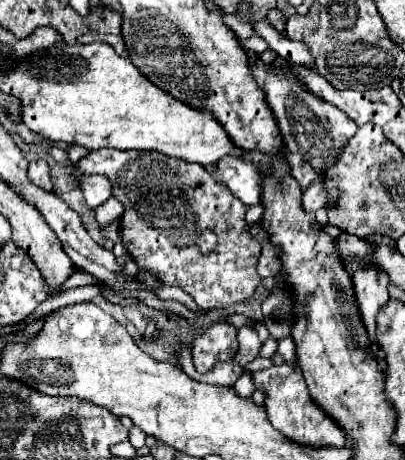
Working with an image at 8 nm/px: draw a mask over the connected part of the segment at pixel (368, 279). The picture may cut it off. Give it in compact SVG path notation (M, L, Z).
M358 269L352 275L354 281L354 289L356 289L356 299L358 299L358 307L364 319L364 325L368 329L370 341L372 341L372 349L378 351L376 345L376 313L388 303L388 277L384 277L384 273L380 273L378 269Z

